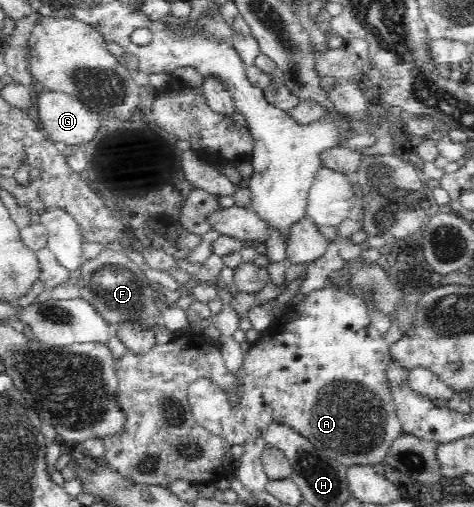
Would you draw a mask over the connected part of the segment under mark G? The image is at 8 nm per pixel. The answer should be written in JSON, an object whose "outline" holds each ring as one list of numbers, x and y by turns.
{"outline":[[39,88,37,108,43,132,47,133,59,146,77,146,96,139,95,135,102,129,103,116,86,109,77,98]]}

